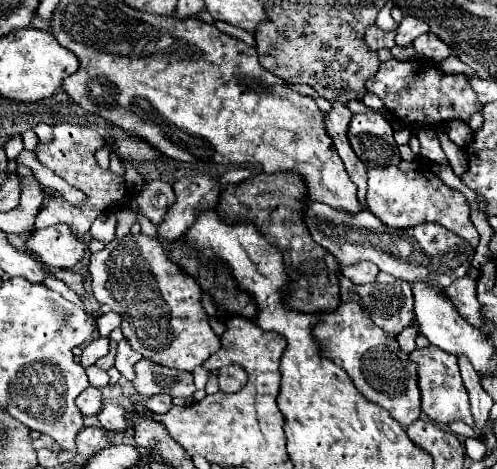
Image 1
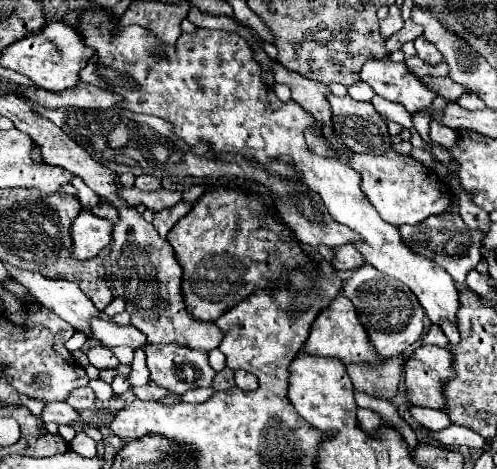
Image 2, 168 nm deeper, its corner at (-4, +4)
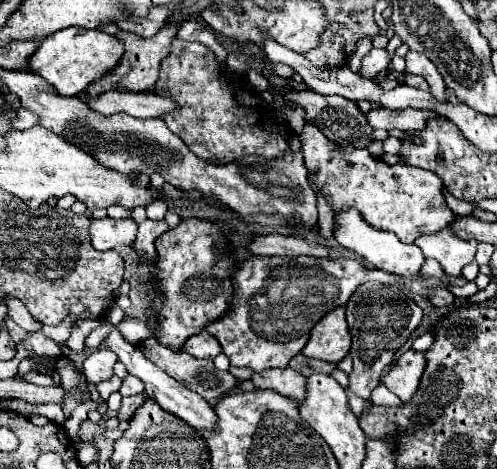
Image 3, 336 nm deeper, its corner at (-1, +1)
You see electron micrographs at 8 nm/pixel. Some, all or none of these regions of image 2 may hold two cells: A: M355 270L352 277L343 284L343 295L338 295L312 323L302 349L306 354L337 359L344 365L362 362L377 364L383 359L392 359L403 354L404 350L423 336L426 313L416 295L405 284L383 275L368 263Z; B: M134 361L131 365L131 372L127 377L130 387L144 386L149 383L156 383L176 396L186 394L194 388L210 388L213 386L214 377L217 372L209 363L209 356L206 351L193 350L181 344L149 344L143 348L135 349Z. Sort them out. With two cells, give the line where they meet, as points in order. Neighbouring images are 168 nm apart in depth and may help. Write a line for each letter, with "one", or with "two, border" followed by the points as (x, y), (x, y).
A: two, border (342, 295), (355, 310), (357, 318), (368, 338), (368, 344), (382, 359)
B: two, border (143, 348), (146, 365), (151, 382)

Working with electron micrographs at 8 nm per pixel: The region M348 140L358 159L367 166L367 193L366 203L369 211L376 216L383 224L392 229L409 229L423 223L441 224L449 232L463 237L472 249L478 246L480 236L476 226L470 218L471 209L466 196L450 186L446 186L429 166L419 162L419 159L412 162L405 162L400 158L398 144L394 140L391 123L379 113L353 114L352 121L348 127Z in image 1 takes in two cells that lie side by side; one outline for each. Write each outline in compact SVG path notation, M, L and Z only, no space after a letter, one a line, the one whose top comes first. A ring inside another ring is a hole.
M379 113L353 114L348 140L367 169L392 167L402 162L391 123Z
M402 162L392 167L367 169L366 203L369 211L392 229L409 229L423 223L441 224L449 232L463 237L472 249L478 246L480 236L470 218L471 209L466 196L446 186L429 166L419 162Z

